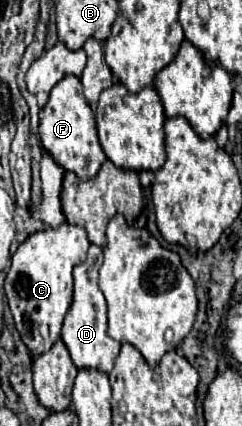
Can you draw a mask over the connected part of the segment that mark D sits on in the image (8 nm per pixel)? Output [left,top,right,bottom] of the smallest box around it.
[61,244,121,374]

